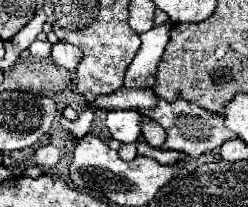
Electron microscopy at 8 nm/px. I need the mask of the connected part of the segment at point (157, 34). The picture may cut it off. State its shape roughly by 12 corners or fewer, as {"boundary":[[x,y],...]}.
{"boundary":[[171,21],[141,33],[125,87],[155,85],[157,63],[169,43]]}

